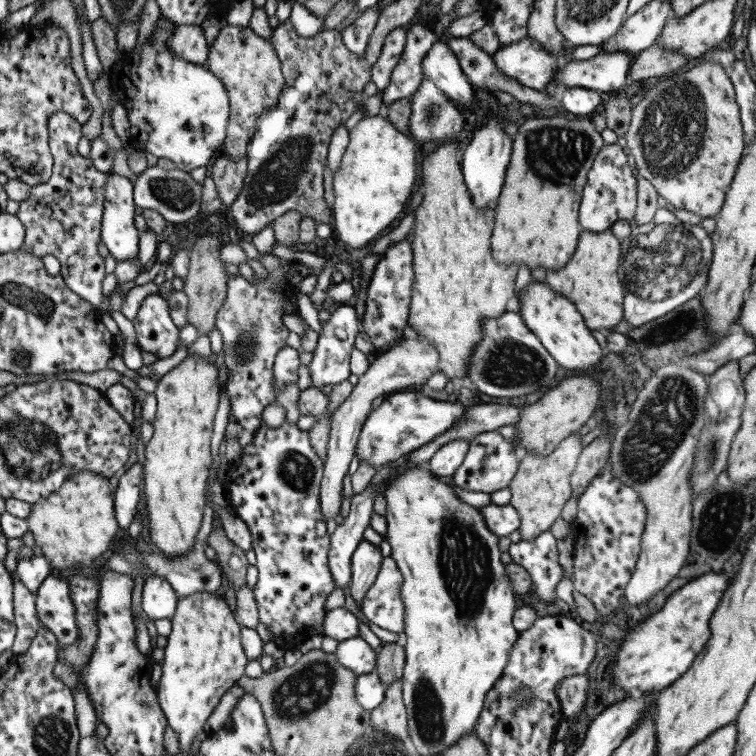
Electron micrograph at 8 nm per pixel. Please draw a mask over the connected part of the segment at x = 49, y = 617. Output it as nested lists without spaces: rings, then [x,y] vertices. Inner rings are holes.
[[[46,577],[36,591],[35,605],[39,619],[54,633],[60,649],[73,648],[79,628],[67,581]]]

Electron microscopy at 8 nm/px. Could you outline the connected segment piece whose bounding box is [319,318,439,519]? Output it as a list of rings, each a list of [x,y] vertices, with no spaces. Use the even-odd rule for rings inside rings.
[[[408,318],[404,338],[396,340],[394,346],[391,346],[371,363],[368,370],[359,377],[358,383],[352,389],[352,394],[329,416],[331,427],[327,444],[327,459],[325,460],[319,488],[321,509],[326,519],[334,519],[340,512],[340,505],[344,498],[340,495],[342,493],[342,479],[347,474],[348,468],[350,468],[349,464],[354,458],[357,440],[364,421],[373,410],[371,407],[372,401],[380,395],[389,395],[396,391],[407,390],[409,387],[424,385],[431,375],[437,371],[438,363],[438,351],[432,348],[432,344],[426,338],[422,338],[414,332]]]

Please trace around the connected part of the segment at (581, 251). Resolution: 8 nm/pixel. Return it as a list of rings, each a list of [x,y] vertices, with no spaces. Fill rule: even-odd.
[[[611,230],[604,232],[581,231],[578,244],[568,264],[558,272],[548,270],[546,282],[554,292],[570,300],[586,326],[591,331],[604,332],[616,328],[624,318],[624,298],[626,298],[626,284],[624,260],[629,253],[631,236],[616,238]]]

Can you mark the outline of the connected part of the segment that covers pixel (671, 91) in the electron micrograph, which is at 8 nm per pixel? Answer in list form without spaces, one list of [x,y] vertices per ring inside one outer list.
[[[699,63],[692,70],[684,73],[675,73],[658,83],[653,88],[644,92],[644,98],[640,103],[633,107],[631,125],[626,133],[627,146],[630,148],[630,157],[636,162],[639,175],[645,178],[652,186],[655,186],[658,196],[662,196],[664,200],[673,204],[675,208],[684,208],[688,212],[694,212],[700,217],[715,217],[722,208],[725,201],[726,191],[734,178],[737,164],[740,162],[741,156],[745,152],[745,132],[741,123],[741,114],[735,97],[735,90],[731,78],[726,75],[725,70],[719,63]]]

